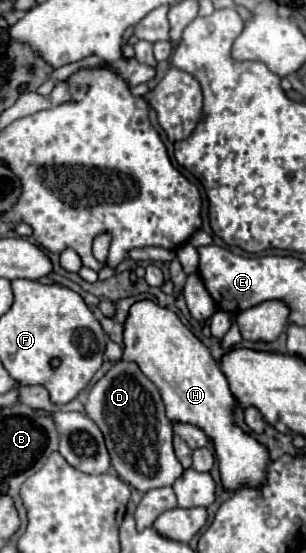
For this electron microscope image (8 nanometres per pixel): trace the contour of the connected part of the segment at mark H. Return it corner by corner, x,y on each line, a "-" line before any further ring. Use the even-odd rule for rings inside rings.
150,300
136,302
124,326
124,360
136,362
140,370
156,384
162,394
166,416
172,422
194,424
212,440
218,460
222,488
236,492
242,486
258,488
266,482
270,464
268,448
254,434
244,432
234,422
236,398
228,388
228,380
210,350
180,322
180,318

